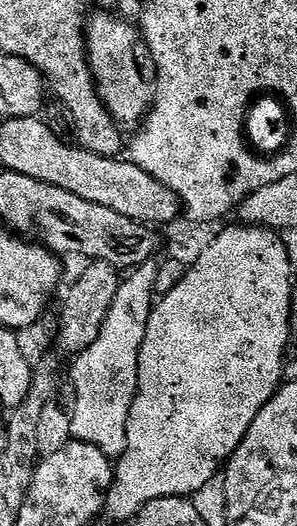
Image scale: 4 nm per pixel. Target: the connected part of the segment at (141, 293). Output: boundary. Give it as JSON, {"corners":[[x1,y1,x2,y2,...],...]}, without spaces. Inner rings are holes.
{"corners":[[158,260,146,261,135,266,120,280,117,299,113,299,113,307,101,327,101,333,97,335,97,339,93,339,86,351,74,358,75,366,71,369,71,381,75,384,75,409,70,410,71,436,74,440,97,447,106,457,112,459,118,459,125,451,129,411,133,407,135,392,139,386,139,352,145,339,147,320,157,297,155,284,159,267]]}

